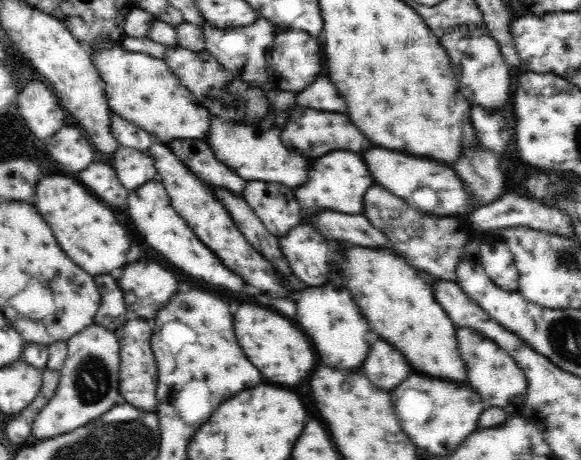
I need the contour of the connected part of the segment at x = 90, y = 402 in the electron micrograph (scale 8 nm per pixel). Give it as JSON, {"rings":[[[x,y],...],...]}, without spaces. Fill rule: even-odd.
{"rings":[[[91,324],[73,335],[67,342],[67,359],[61,369],[61,379],[55,395],[33,420],[33,435],[37,441],[69,433],[93,419],[101,417],[121,399],[119,393],[120,339],[118,333],[99,324]]]}

